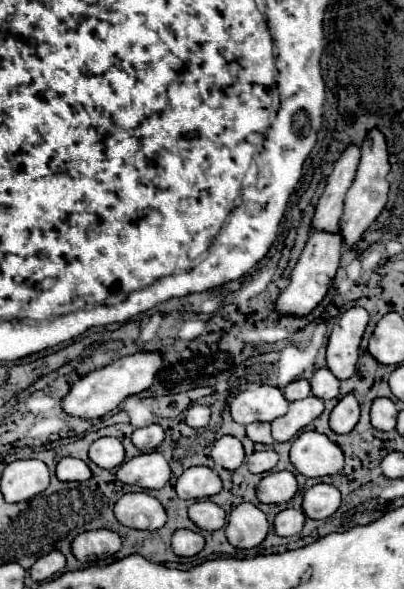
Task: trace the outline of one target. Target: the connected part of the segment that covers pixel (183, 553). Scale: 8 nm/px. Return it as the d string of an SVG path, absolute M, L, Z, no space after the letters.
M178 529L172 535L172 551L180 557L192 557L196 553L200 553L204 549L204 537L196 531L188 531L188 529Z

